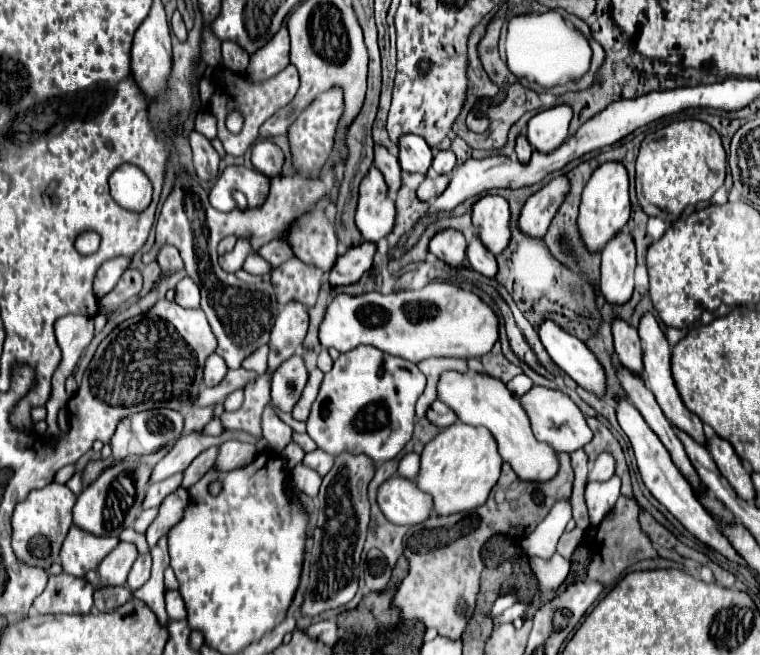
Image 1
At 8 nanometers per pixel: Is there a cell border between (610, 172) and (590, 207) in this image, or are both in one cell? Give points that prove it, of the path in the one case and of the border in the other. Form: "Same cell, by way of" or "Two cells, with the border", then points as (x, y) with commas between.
Same cell, by way of (591, 203)

